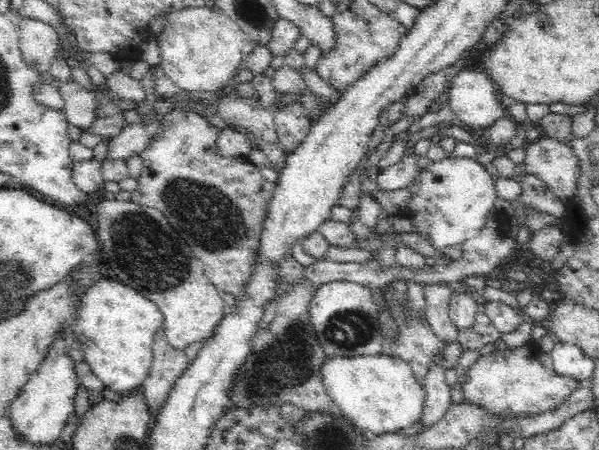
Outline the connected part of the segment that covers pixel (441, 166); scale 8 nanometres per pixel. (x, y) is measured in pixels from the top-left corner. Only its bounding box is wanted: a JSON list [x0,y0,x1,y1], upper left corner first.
[400,156,499,253]

